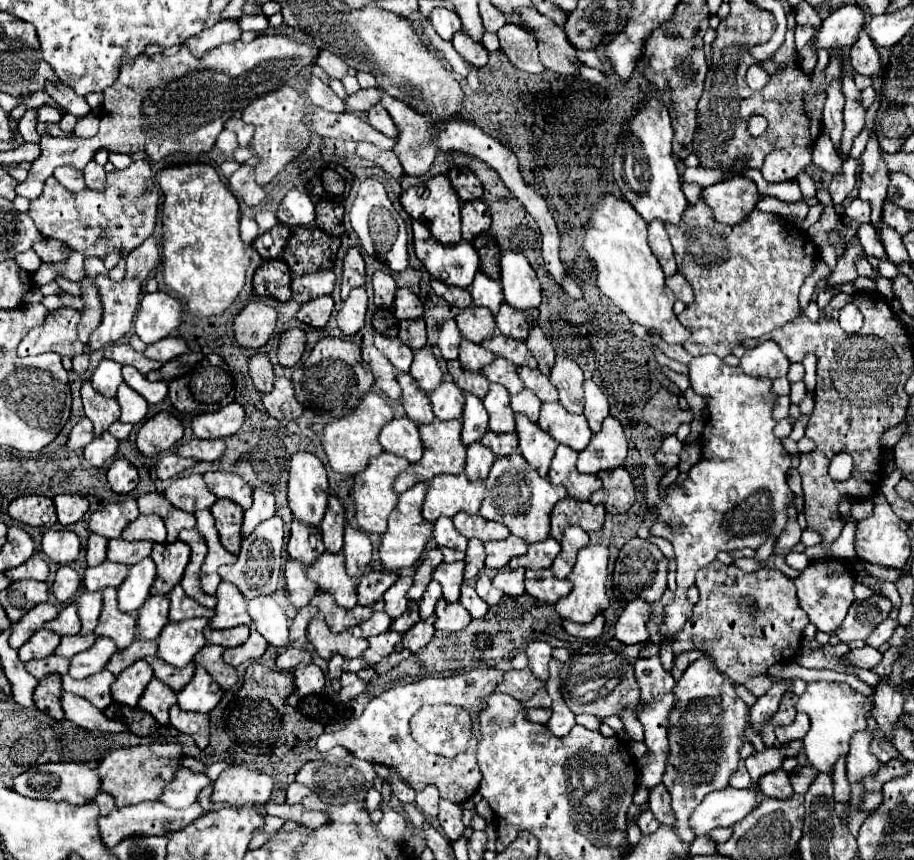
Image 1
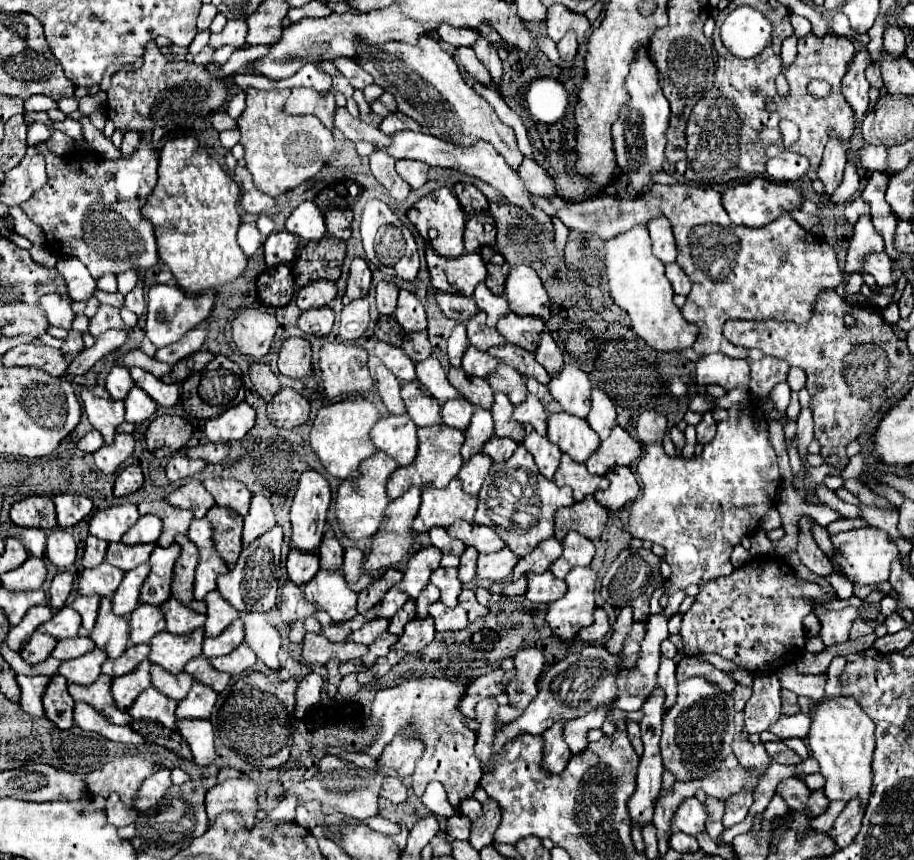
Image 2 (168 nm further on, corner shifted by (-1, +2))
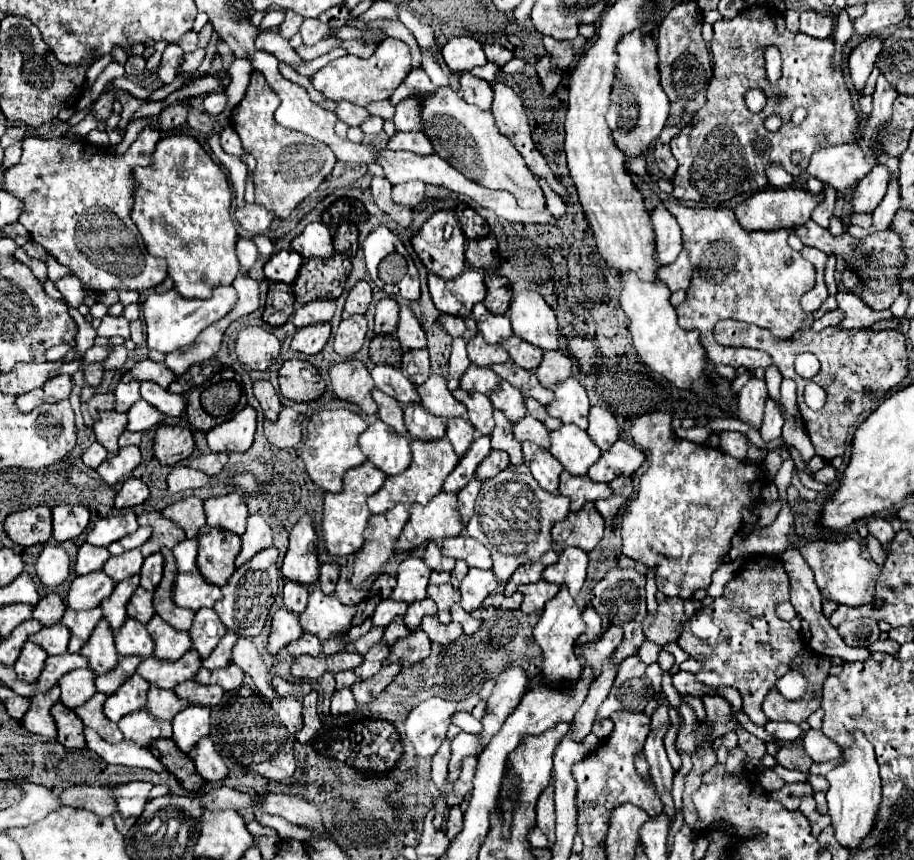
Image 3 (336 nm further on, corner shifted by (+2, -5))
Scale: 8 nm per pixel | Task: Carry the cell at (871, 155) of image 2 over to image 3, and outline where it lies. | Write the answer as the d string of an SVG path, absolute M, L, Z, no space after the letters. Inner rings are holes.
M843 143L819 149L811 155L807 173L823 183L829 183L839 193L857 185L877 161L863 153L855 143Z

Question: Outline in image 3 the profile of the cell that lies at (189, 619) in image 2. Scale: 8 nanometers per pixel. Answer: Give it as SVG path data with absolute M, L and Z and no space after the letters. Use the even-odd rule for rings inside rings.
M153 615L153 619L147 623L147 629L155 641L153 655L159 659L175 661L191 649L191 635L187 631L173 629L159 615Z

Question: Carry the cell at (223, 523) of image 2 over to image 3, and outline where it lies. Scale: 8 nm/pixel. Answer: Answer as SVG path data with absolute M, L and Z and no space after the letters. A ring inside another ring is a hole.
M203 527L199 531L199 571L213 585L225 585L235 571L235 557L241 549L241 537L225 529Z

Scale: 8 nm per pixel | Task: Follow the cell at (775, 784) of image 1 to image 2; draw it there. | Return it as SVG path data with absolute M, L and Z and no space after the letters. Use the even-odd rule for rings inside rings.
M786 778L778 786L778 792L784 796L784 800L788 802L790 810L796 810L796 812L802 810L804 812L808 796L810 796L810 790L808 790L808 786L802 780L798 780L798 778Z

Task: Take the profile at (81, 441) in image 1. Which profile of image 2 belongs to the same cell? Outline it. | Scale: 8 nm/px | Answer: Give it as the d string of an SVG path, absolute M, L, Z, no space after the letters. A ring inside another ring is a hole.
M90 430L90 432L88 432L76 446L78 446L82 452L90 452L90 454L94 454L102 444L104 444L102 434L100 434L98 430Z

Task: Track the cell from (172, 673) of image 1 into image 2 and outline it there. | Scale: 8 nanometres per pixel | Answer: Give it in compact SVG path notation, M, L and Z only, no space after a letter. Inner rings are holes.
M152 666L152 686L176 702L186 698L192 682L194 682L194 678L190 678L190 674L186 674L186 672L170 674L170 672L162 670L160 666Z

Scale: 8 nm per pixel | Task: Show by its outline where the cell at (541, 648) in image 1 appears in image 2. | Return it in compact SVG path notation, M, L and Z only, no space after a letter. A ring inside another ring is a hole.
M522 648L516 656L514 656L514 670L516 676L512 678L512 682L506 688L506 694L510 696L510 706L524 710L530 700L534 698L536 692L536 678L542 674L544 668L544 656L540 650L536 648Z

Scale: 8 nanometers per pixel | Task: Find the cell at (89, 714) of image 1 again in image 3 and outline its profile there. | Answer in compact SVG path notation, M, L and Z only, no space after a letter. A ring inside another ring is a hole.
M85 727L85 741L91 751L95 751L99 757L103 757L107 763L117 763L117 765L129 765L129 767L143 767L143 769L153 769L157 773L165 771L165 767L159 763L159 759L153 757L149 749L143 749L135 745L133 741L121 741L117 745L111 745L103 741L91 727Z

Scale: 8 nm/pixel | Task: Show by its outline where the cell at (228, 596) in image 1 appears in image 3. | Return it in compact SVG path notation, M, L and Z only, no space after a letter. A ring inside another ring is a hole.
M199 609L189 629L189 635L193 639L193 647L205 659L217 647L225 631L227 627L219 621L219 615L213 609Z

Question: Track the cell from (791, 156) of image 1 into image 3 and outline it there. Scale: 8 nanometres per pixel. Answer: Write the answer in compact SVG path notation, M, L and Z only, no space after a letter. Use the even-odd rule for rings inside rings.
M779 165L767 167L767 179L769 179L769 185L773 187L791 187L795 183L795 177Z

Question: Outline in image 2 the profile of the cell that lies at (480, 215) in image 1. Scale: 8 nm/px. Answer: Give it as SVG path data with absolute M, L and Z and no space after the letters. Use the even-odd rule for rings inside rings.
M482 212L474 214L474 218L468 218L464 232L466 252L478 252L482 246L494 246L494 242L496 242L496 226L490 214Z

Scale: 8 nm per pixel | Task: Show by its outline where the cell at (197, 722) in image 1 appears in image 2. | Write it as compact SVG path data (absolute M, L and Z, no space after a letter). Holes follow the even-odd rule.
M186 720L178 722L178 730L182 738L188 742L194 762L200 766L208 766L214 762L214 732L208 720Z

